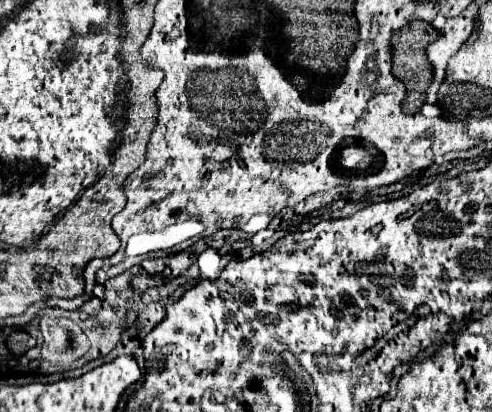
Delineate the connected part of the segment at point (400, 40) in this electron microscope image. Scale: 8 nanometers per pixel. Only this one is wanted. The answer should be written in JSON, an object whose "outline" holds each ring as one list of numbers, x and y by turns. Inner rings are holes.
{"outline":[[413,20,409,22,407,26,403,26,401,30,397,30,391,38,391,60,393,60,393,66,391,66,391,74,401,80,407,88,405,92,405,100,401,102,401,110,405,114,417,114,419,108,423,106,425,102,425,90,427,90,427,84,431,82,433,78,433,70,427,62,427,56,425,56,425,48,427,44,431,44,435,38,439,36,437,30,431,28,429,22,423,22,423,20]]}

